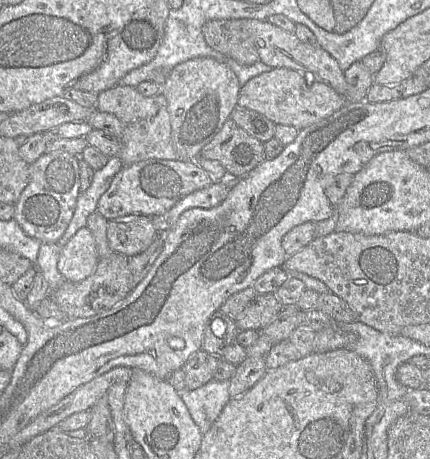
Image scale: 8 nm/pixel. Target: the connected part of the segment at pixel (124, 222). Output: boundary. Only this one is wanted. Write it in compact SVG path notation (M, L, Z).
M132 215L108 220L107 239L112 252L132 257L144 252L159 232L151 217Z

